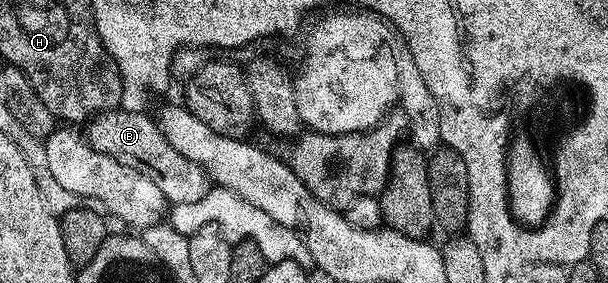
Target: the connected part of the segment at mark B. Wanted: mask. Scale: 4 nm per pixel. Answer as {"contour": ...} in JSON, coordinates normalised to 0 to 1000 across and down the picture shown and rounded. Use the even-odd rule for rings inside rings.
{"contour":[[[188,389],[161,413],[156,470],[146,481],[150,512],[166,530],[166,544],[179,544],[179,558],[199,572],[199,587],[212,587],[212,601],[225,601],[225,615],[238,615],[238,629],[245,629],[245,643],[252,643],[252,657],[258,657],[281,721],[324,714],[324,700],[337,700],[344,675],[340,608],[332,583],[288,530],[268,484],[260,435],[242,406],[240,392]]]}

